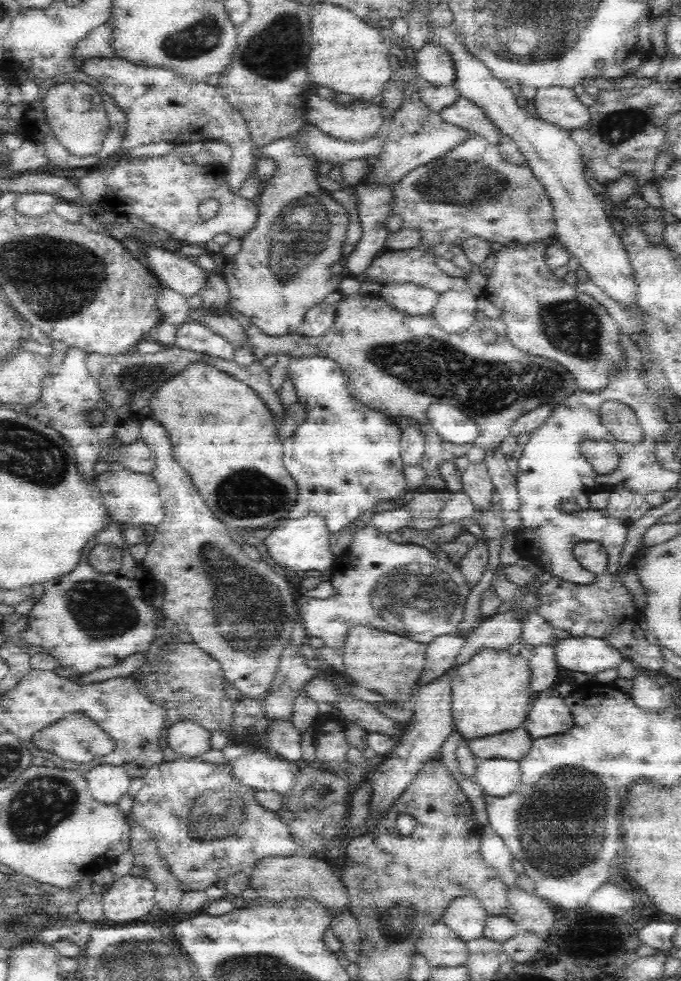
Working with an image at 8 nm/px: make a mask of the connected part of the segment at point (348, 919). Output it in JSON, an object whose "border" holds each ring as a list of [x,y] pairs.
{"border":[[[350,908],[333,918],[330,922],[330,929],[340,939],[340,954],[344,954],[350,963],[356,963],[359,959],[362,937],[360,936],[358,919],[352,915]]]}

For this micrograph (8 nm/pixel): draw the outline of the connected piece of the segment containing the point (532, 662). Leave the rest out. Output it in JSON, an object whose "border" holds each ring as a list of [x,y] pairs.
{"border":[[[538,646],[532,650],[527,665],[530,669],[530,690],[532,697],[538,696],[543,690],[556,687],[559,665],[556,663],[555,651],[551,646]]]}

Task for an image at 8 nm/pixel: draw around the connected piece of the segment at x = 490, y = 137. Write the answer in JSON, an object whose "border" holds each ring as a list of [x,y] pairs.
{"border":[[[460,96],[449,108],[439,115],[447,124],[464,128],[467,132],[482,136],[489,144],[498,145],[501,141],[500,131],[472,101]]]}

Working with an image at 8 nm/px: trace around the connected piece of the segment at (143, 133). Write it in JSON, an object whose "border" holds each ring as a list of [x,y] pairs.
{"border":[[[126,59],[102,62],[88,60],[82,71],[98,80],[103,90],[126,113],[126,136],[117,151],[117,158],[127,155],[132,148],[161,141],[173,145],[204,143],[208,139],[226,143],[232,149],[232,160],[225,166],[226,180],[232,193],[238,191],[249,176],[254,175],[258,160],[245,119],[237,112],[214,85],[196,82],[170,69],[134,64]]]}

